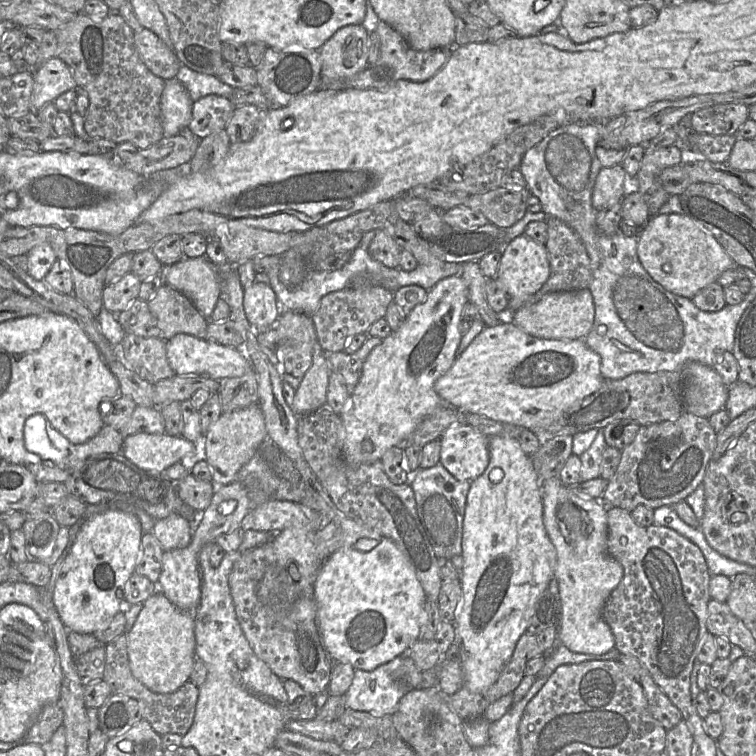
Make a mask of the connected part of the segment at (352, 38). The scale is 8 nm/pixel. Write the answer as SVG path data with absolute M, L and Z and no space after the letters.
M362 24L337 30L318 50L322 79L344 80L368 65L368 33Z

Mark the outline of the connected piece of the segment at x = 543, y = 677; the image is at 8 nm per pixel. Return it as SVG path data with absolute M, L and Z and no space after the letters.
M558 644L549 653L546 653L545 663L536 676L536 682L529 695L534 695L547 682L552 673L561 665L577 664L589 660L618 660L619 651L612 651L603 655L580 654L570 651L562 644Z

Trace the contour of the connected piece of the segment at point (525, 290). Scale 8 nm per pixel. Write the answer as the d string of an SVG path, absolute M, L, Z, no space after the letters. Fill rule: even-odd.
M520 235L501 250L496 279L502 282L509 299L530 299L550 276L545 245Z

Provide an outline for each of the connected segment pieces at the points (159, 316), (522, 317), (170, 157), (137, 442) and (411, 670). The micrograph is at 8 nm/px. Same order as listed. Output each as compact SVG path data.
M163 283L158 291L147 302L151 313L157 319L161 331L160 338L167 341L179 333L205 339L208 320L197 310L191 300L182 292Z
M589 288L554 292L542 297L534 304L527 304L515 311L513 323L525 333L541 339L576 340L585 339L592 330L595 305Z
M187 127L175 136L164 136L152 146L139 149L135 155L123 160L122 165L143 177L150 177L160 170L189 163L199 142L200 138Z
M139 432L124 438L122 453L133 464L144 470L164 472L184 457L192 457L193 442L182 436L167 433Z
M407 654L397 656L372 671L356 669L352 683L344 695L345 705L347 709L368 712L375 716L392 715L403 696L421 688L422 673Z

